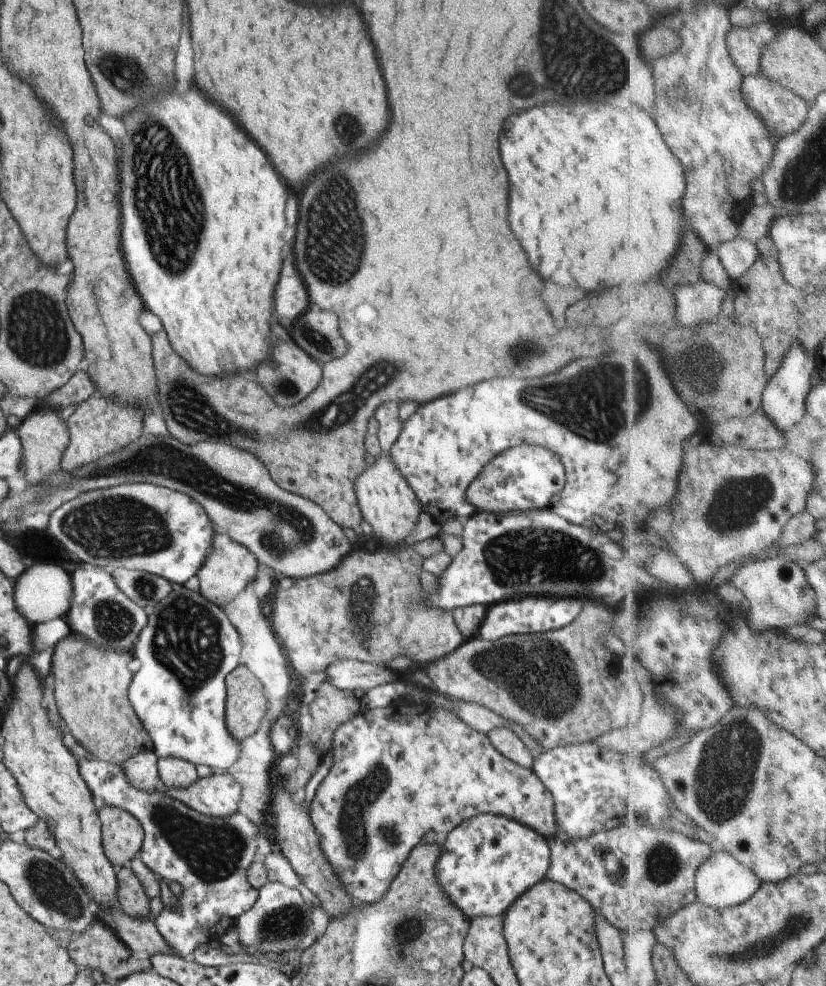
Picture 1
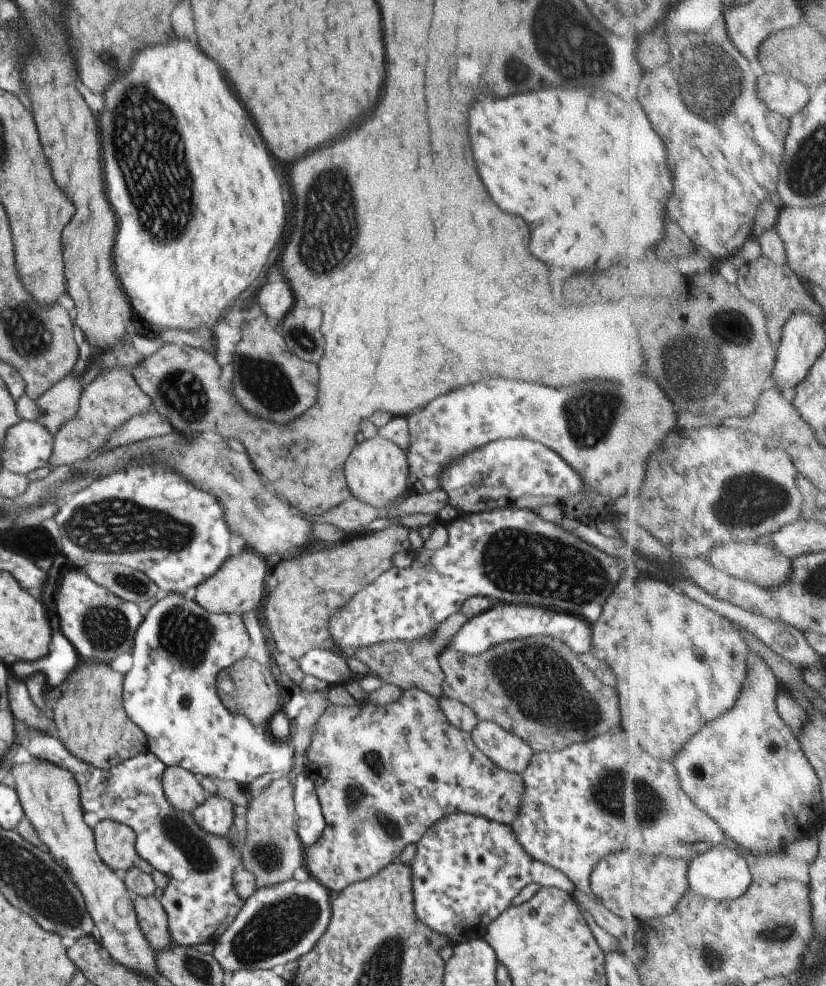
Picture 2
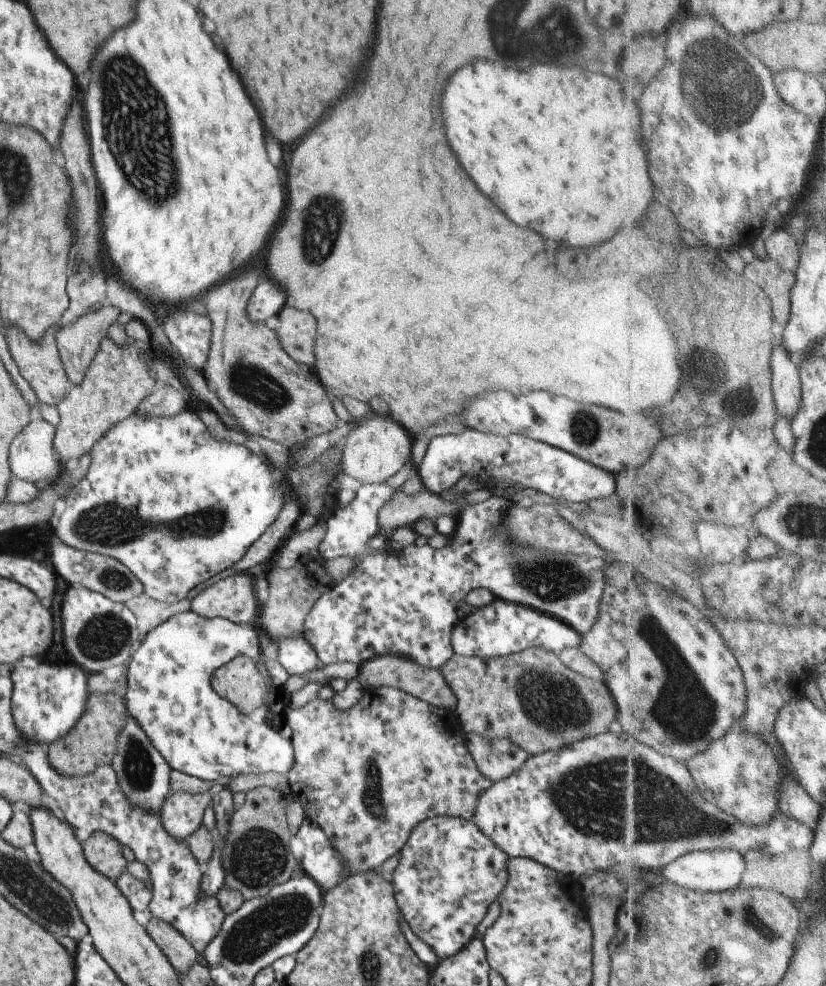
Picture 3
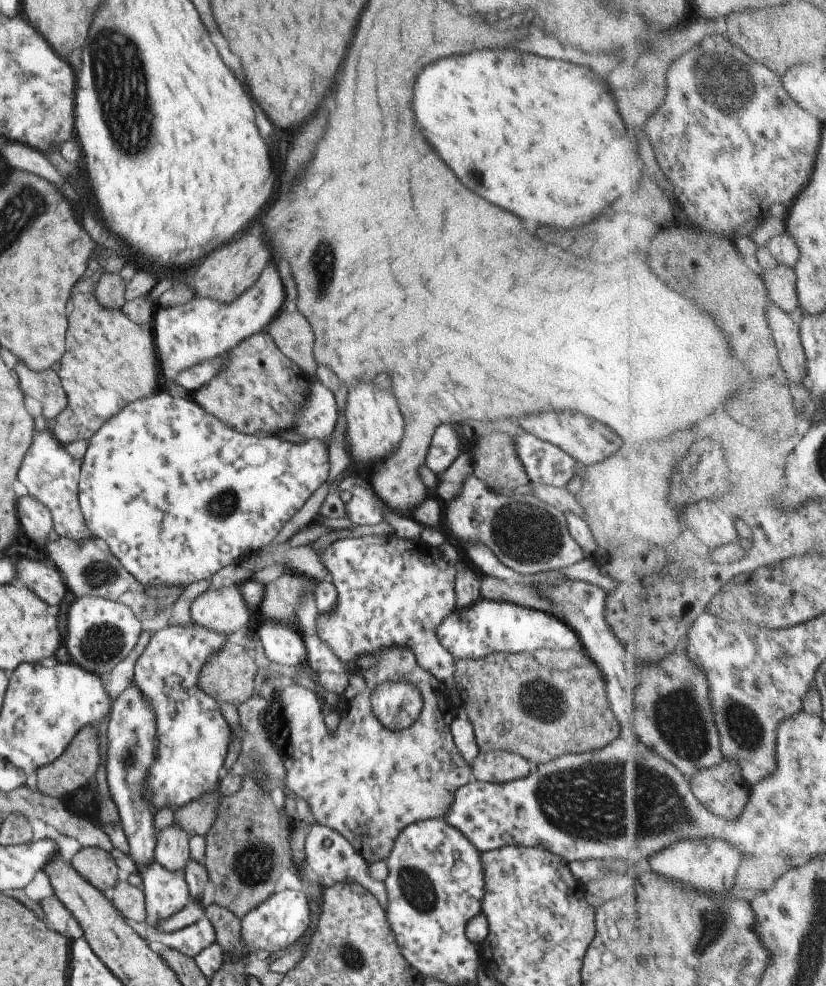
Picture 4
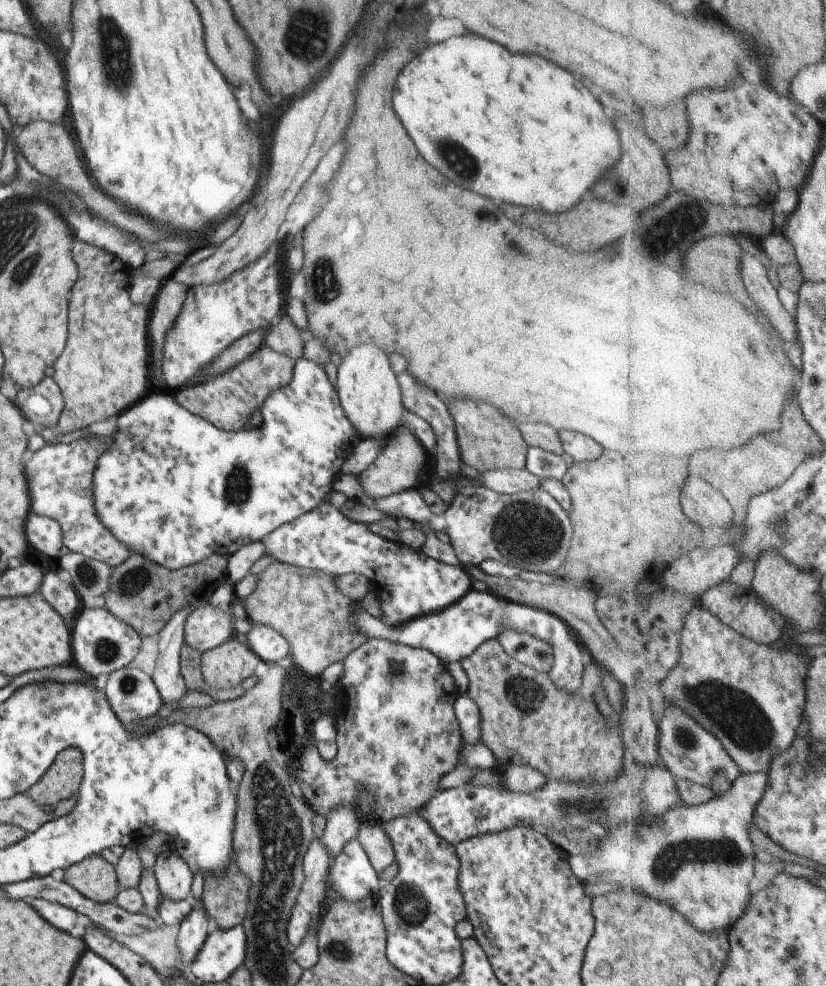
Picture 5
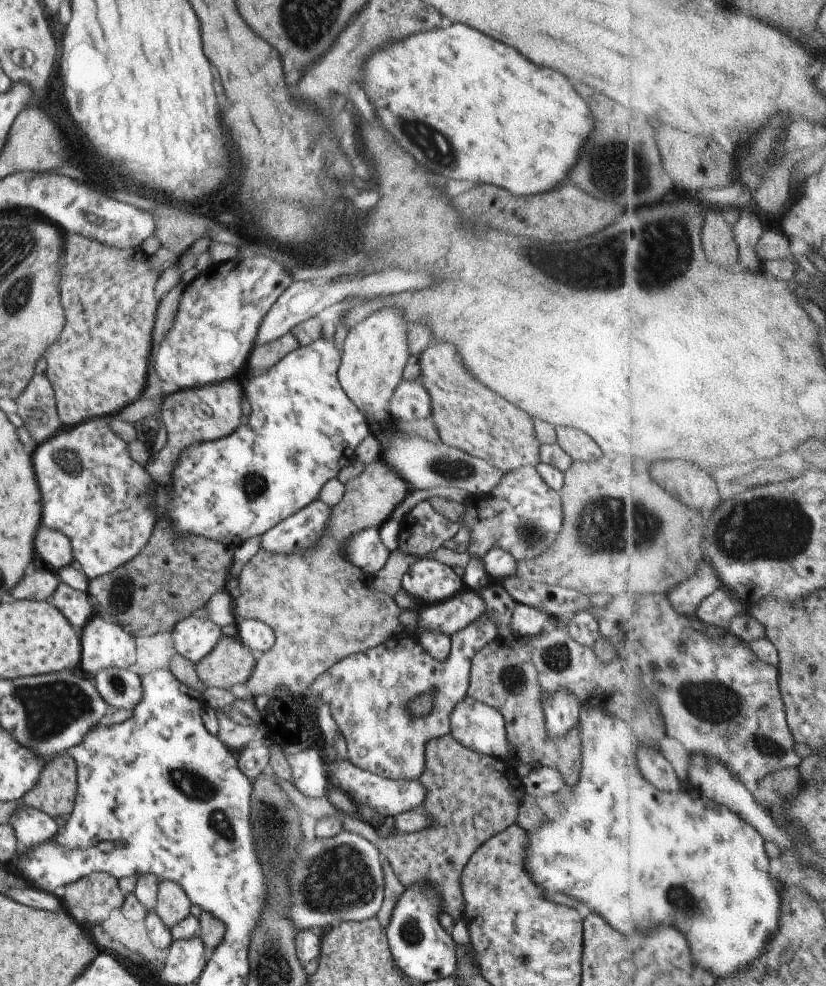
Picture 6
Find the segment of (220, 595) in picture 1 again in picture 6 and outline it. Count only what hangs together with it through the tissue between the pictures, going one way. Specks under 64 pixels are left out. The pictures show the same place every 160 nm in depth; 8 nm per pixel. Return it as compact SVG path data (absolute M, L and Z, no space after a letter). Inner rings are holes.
M191 614L178 620L171 630L173 648L179 656L183 656L194 665L217 644L221 634L220 627L209 620Z

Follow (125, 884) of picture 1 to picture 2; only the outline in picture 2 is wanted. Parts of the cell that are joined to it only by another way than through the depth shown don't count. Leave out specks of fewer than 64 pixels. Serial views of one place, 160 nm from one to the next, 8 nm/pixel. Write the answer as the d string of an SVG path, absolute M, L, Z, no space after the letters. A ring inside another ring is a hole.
M133 895L131 900L138 927L152 949L177 945L169 936L166 929L166 914L154 895L146 897Z

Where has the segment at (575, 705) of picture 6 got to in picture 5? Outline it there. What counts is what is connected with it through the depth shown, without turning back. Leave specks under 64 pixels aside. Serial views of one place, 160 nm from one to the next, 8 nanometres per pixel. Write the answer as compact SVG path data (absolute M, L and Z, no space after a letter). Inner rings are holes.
M471 588L459 600L443 610L412 618L398 627L388 627L379 619L371 617L359 603L354 604L352 624L365 639L389 639L405 646L425 649L434 654L441 662L461 662L465 657L485 641L495 639L502 631L529 633L535 638L549 643L552 650L552 667L547 672L550 681L557 690L574 693L579 686L582 668L593 662L588 650L573 639L573 632L568 626L553 616L536 608L501 600L487 590L474 591Z

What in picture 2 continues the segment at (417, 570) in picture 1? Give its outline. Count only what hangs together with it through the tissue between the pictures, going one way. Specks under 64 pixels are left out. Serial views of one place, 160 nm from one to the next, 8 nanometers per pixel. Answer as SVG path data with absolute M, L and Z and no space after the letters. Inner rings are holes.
M391 526L381 532L347 537L326 551L303 553L291 561L279 561L271 572L277 586L265 593L261 603L274 650L296 661L305 651L315 647L337 651L337 642L328 631L328 618L347 604L358 590L394 567L393 556L397 552L415 553L409 546L407 534L408 530L404 527ZM459 611L441 621L436 629L432 630L426 637L416 638L408 641L381 641L366 647L352 650L353 658L362 662L369 668L370 672L365 674L375 675L382 680L383 684L394 684L403 691L417 689L430 694L436 699L442 694L442 672L438 658L450 643L452 636L467 622L466 616Z

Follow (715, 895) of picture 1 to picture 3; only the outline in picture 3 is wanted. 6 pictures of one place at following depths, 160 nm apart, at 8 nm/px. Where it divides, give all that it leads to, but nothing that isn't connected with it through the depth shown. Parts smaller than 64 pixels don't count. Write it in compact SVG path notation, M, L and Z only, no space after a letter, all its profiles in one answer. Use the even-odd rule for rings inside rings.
M717 849L712 851L695 851L673 861L663 869L663 874L673 884L700 893L724 893L736 889L747 868L747 859L737 849Z

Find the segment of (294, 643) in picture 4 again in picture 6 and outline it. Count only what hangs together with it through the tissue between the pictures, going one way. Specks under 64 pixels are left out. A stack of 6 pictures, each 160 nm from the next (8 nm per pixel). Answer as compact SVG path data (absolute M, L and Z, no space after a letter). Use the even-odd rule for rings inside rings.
M239 619L235 626L235 638L253 654L259 655L271 648L275 638L269 625L255 619Z

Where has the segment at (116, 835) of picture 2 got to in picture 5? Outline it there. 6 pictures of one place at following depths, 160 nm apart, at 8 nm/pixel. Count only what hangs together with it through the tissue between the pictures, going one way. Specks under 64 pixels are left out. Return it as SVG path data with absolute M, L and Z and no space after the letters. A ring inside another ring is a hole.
M100 855L85 857L63 870L63 881L93 902L111 902L119 891L114 866Z

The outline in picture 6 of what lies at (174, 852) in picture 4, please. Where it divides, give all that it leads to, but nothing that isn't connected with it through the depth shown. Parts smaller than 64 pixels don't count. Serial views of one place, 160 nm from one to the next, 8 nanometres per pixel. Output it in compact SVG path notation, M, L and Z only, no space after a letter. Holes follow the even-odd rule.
M173 879L158 880L154 911L170 930L176 922L189 914L190 900L180 884Z

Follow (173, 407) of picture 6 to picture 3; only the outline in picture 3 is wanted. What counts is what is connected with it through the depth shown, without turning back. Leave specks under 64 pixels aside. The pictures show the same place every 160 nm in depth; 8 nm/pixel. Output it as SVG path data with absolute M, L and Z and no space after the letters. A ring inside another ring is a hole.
M250 267L245 274L230 280L225 278L204 293L203 300L211 321L211 330L208 358L201 372L205 382L215 386L217 398L235 418L241 432L268 438L289 449L293 444L331 431L339 426L340 422L333 413L331 401L327 399L324 388L313 369L289 358L281 348L274 331L264 328L259 322L254 323L249 320L246 304L258 282L257 272Z

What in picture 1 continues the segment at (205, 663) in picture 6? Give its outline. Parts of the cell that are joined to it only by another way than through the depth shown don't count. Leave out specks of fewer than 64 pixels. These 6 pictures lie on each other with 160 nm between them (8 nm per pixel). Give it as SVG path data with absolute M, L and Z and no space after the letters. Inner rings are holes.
M237 665L227 673L224 721L229 736L236 741L251 736L261 724L265 696L261 683L245 666Z

